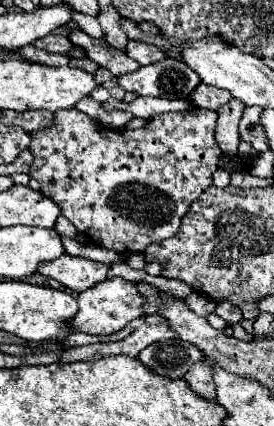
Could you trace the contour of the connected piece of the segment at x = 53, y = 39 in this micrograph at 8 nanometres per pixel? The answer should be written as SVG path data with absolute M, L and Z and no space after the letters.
M48 34L36 42L32 42L32 46L36 44L36 48L40 50L46 50L46 52L58 52L58 54L66 54L68 48L72 48L74 44L66 38L66 36L60 36L60 34Z

